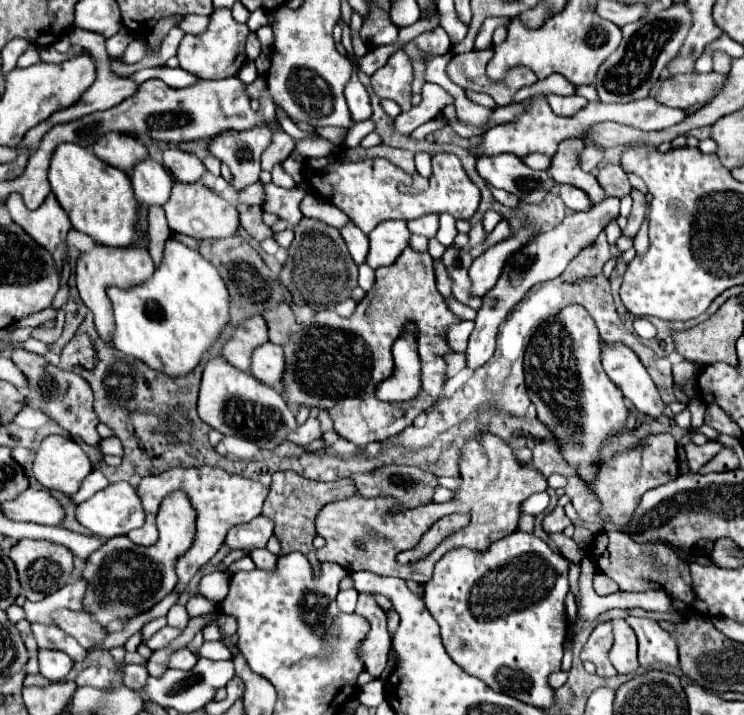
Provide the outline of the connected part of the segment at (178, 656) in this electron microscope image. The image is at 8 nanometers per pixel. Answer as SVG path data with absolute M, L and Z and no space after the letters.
M180 649L180 651L174 651L170 655L170 661L168 661L168 667L170 669L182 669L182 671L190 671L194 665L196 665L198 657L190 651L190 649Z

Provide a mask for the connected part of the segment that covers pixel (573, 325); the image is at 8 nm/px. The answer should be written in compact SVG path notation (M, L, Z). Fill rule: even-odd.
M568 305L536 329L524 355L526 387L538 419L554 431L564 457L586 483L594 479L602 441L618 433L628 417L622 392L602 369L600 341L596 323L588 311L580 305Z

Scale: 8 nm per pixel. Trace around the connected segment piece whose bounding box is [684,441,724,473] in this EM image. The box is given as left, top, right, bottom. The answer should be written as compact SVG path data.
M708 441L706 445L702 445L702 447L698 447L698 445L694 445L694 443L688 443L686 447L684 447L684 451L686 451L686 459L688 459L688 465L690 465L690 471L692 473L696 473L702 465L706 465L720 449L724 449L720 443L716 443L716 441Z

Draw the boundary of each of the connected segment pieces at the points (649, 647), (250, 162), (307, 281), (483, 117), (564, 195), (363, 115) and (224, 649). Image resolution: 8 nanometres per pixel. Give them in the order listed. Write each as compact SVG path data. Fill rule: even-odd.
M624 617L628 625L634 629L638 637L638 661L642 667L648 667L652 663L666 663L676 667L678 665L678 649L672 639L660 625L646 617Z
M250 129L234 135L224 133L212 141L210 153L230 167L230 185L236 191L242 191L248 185L260 181L260 155L270 145L270 141L270 129Z
M302 217L294 227L294 241L288 249L288 259L280 271L282 285L292 293L296 305L310 305L314 309L328 309L350 297L350 291L358 285L358 267L350 259L340 231L328 227L318 219Z
M466 97L466 105L456 105L456 113L458 113L458 119L460 119L460 121L466 121L466 123L478 125L478 127L486 125L488 117L492 115L490 109L472 103L468 97Z
M560 185L560 199L572 211L588 211L590 209L590 199L586 193L582 193L582 189L576 189L570 185Z
M352 61L352 77L350 77L350 83L346 83L346 87L344 87L344 95L346 95L348 107L350 107L352 119L356 123L364 121L364 119L370 119L370 115L372 115L370 95L358 79L358 67L354 67L354 61Z
M204 641L204 645L196 653L198 657L208 657L208 659L232 659L232 653L224 641Z

